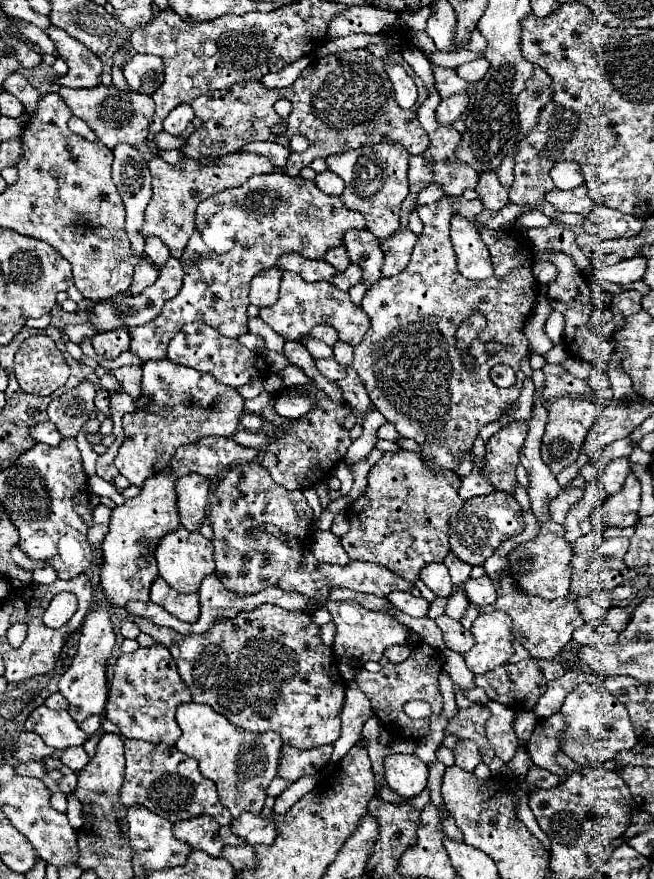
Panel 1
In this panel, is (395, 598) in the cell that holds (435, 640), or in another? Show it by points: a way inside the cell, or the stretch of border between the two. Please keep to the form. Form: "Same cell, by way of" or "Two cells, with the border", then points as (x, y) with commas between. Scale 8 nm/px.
Two cells, with the border (392, 607), (395, 607), (397, 610), (400, 610), (401, 612), (408, 614), (409, 616), (414, 616), (417, 618), (428, 617)

